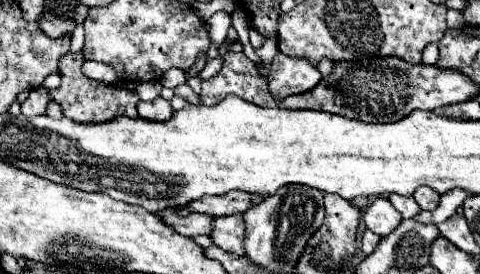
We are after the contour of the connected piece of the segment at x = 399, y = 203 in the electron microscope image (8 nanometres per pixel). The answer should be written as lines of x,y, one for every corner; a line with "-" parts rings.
391,193
391,195
389,195
389,201
391,201
391,205
397,207
397,211
399,211
405,219
413,219
417,213
421,213
421,207
417,207
417,203
413,201
413,197
401,197
401,195

